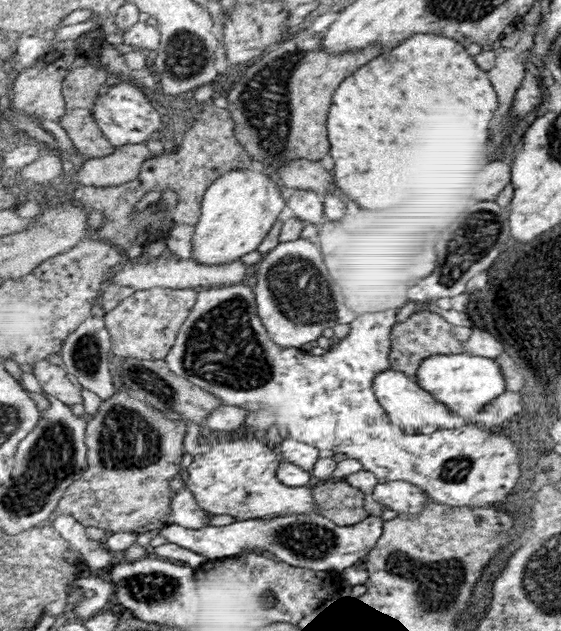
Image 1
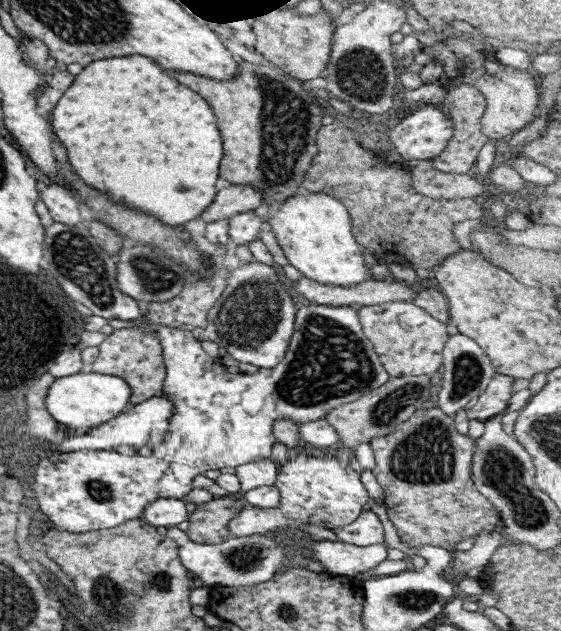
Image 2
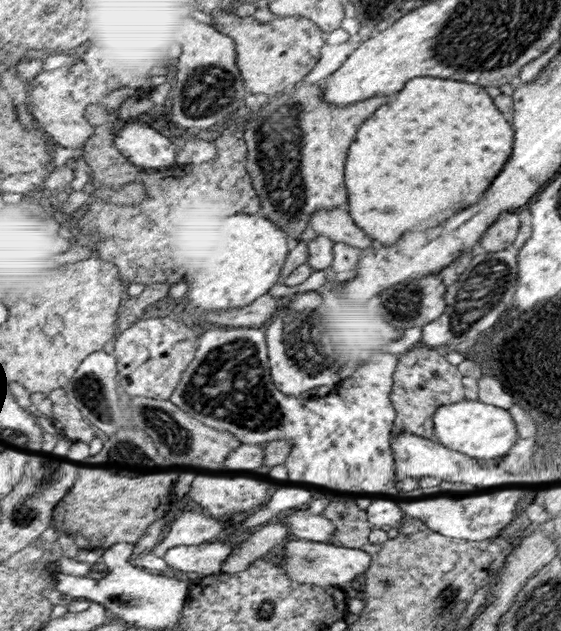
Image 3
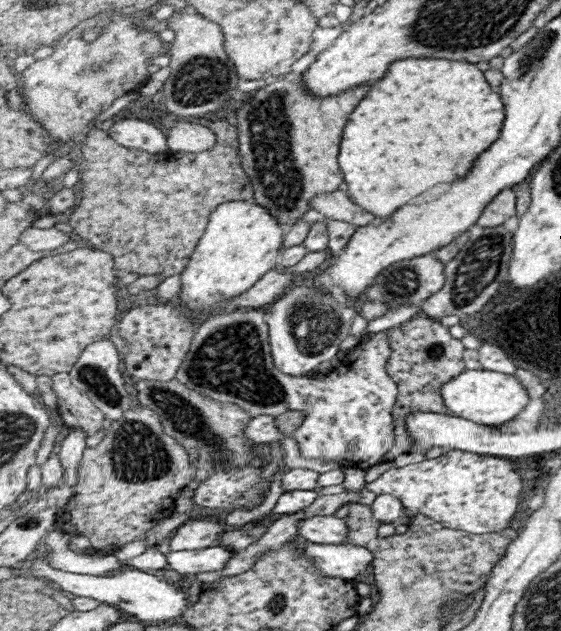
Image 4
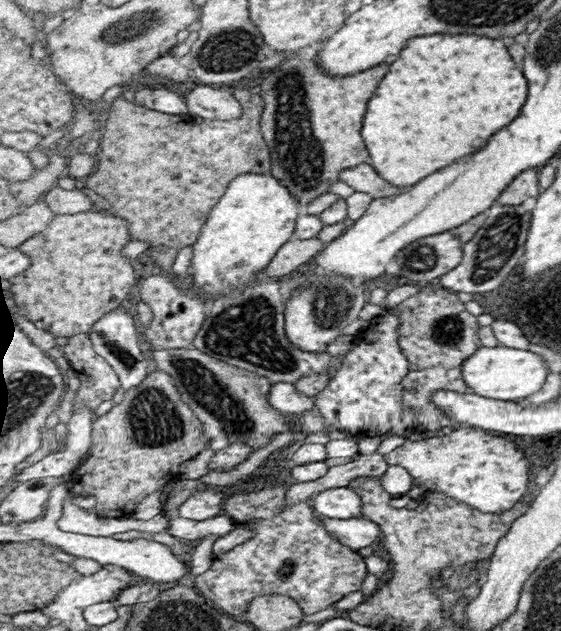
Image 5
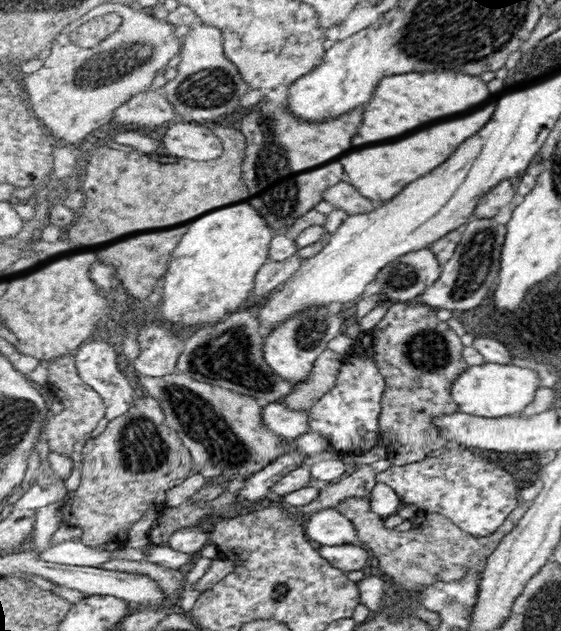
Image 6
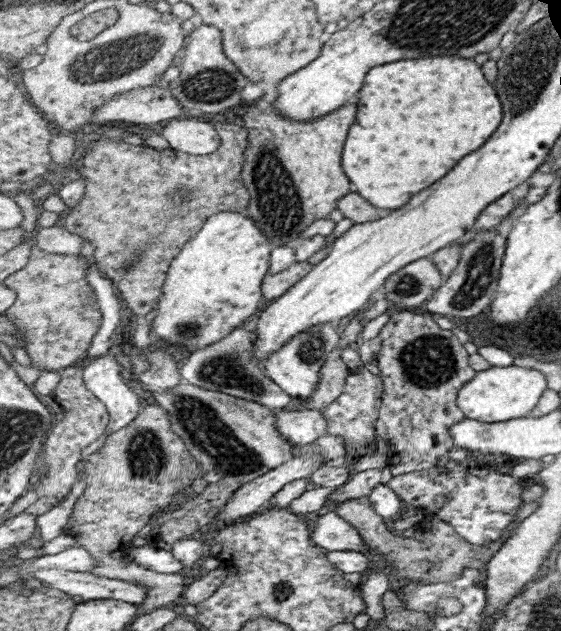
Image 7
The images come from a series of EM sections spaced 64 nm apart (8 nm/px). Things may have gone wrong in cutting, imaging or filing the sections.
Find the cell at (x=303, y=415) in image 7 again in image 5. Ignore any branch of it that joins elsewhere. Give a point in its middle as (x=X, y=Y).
(x=284, y=398)

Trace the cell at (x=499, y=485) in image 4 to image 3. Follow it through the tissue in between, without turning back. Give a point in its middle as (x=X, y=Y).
(x=344, y=443)

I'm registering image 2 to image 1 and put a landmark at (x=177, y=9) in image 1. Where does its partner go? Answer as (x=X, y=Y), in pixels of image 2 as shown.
(x=369, y=25)

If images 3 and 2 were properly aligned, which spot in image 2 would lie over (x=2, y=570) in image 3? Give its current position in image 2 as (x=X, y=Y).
(x=550, y=572)

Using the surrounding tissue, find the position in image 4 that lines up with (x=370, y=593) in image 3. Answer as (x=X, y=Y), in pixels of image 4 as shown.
(x=379, y=588)

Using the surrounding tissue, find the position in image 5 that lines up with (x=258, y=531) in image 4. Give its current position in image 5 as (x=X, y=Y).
(x=268, y=500)

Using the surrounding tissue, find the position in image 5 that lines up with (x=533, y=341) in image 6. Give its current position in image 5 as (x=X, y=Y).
(x=551, y=325)

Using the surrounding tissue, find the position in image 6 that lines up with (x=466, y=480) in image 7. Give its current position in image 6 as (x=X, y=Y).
(x=464, y=475)

